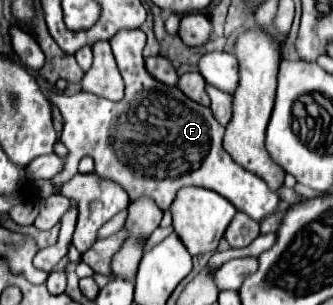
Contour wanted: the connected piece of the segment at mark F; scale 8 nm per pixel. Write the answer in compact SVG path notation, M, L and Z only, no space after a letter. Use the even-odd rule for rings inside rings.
M119 30L111 40L111 50L119 72L125 80L125 96L119 102L95 96L91 92L77 92L73 96L53 94L53 104L63 116L61 142L69 150L63 158L63 170L51 178L55 188L61 188L77 174L79 160L91 156L95 160L95 174L121 184L129 198L137 198L127 208L125 228L129 237L121 250L113 256L111 268L119 278L133 280L139 260L143 256L143 242L153 234L163 218L161 208L169 208L177 190L183 186L205 186L225 196L237 210L247 212L253 220L261 222L267 214L275 212L279 204L277 192L269 190L261 178L247 172L223 150L225 128L213 118L211 110L189 100L177 86L167 86L155 80L143 60L147 36L143 30ZM161 94L163 94L163 120L161 120ZM115 126L115 132L113 132ZM147 198L159 202L159 206Z

